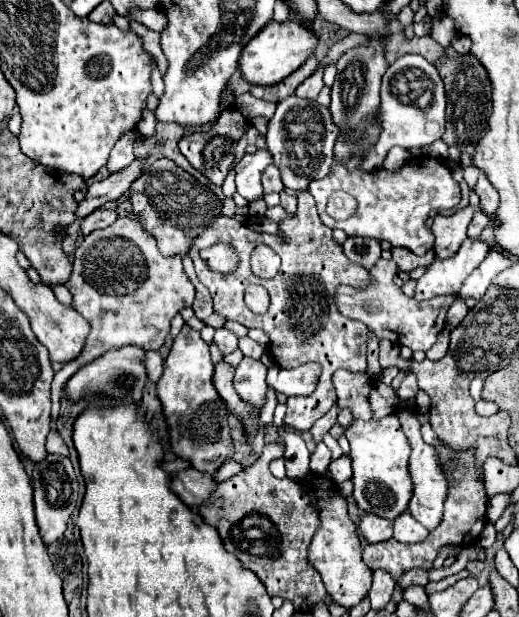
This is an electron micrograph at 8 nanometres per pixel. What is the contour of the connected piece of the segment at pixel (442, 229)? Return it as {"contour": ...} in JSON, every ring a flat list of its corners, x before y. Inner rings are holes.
{"contour":[[466,206,464,210,456,210,452,216,438,214,434,218,432,234,436,238,436,244,434,244,436,258,444,260,444,258,450,258,452,254,456,254,460,244,468,238,466,228,472,220,472,214,474,214,474,210,470,206]]}

